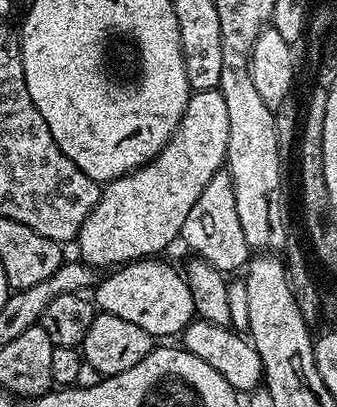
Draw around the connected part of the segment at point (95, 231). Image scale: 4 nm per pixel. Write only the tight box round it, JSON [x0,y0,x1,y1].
[78,89,230,267]

